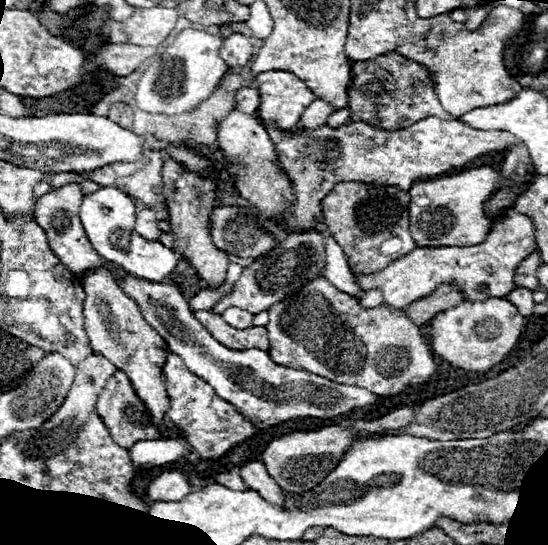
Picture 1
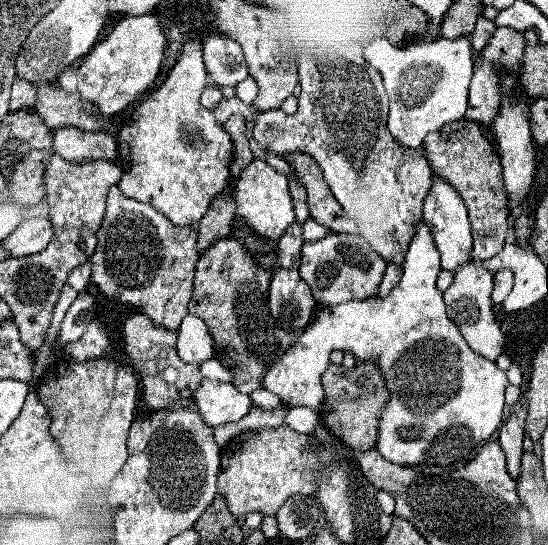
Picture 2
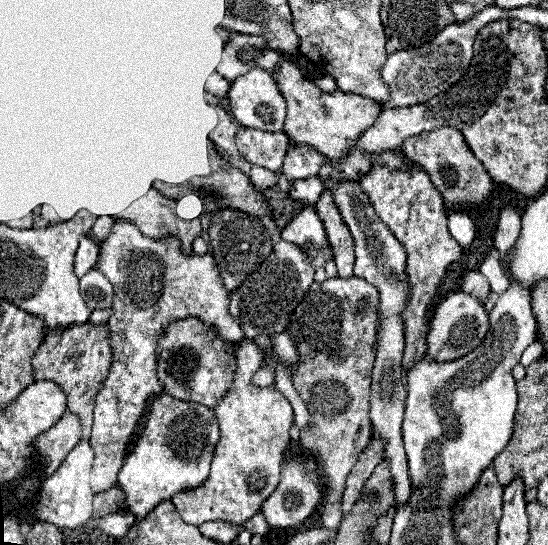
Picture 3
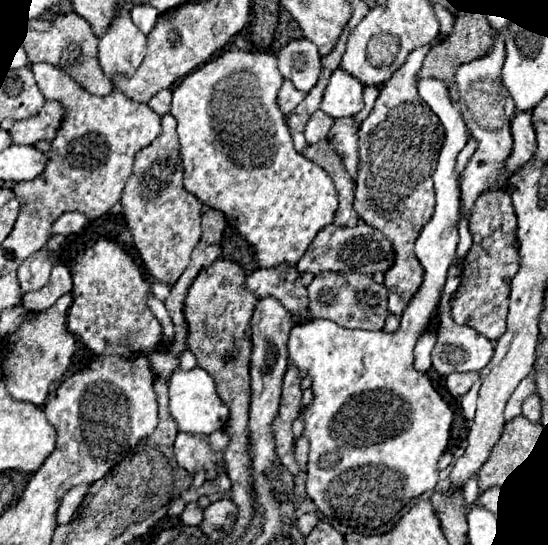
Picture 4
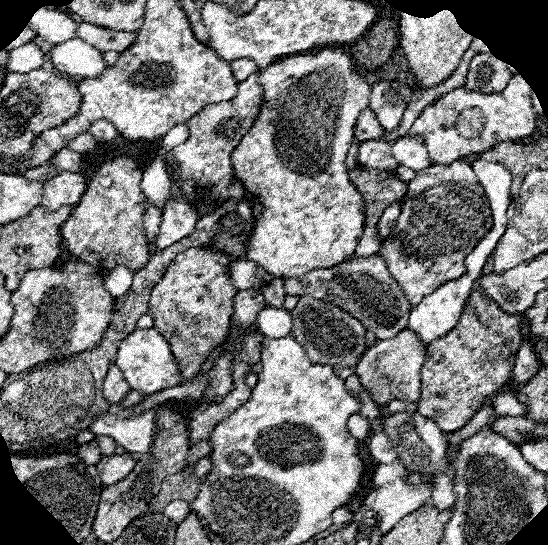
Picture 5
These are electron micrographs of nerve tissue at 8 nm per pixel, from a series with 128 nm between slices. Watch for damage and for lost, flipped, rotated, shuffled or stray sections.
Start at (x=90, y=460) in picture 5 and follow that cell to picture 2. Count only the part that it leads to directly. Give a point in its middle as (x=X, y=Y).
(x=269, y=526)

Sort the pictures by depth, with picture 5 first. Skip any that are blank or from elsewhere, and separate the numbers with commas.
5, 4, 2, 3, 1

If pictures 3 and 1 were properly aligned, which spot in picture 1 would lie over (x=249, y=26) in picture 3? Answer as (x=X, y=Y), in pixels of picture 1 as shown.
(x=36, y=201)

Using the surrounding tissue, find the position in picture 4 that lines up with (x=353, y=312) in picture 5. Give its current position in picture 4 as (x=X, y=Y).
(x=362, y=273)

